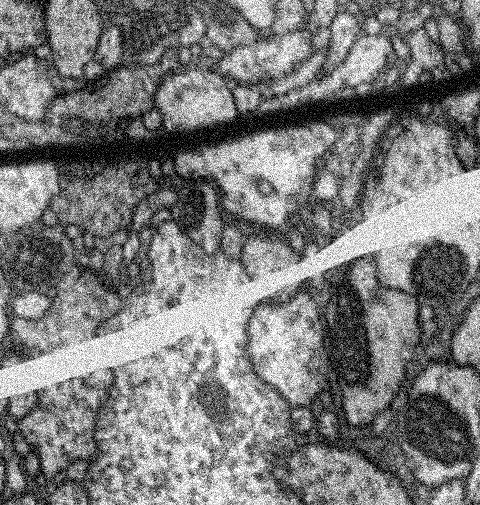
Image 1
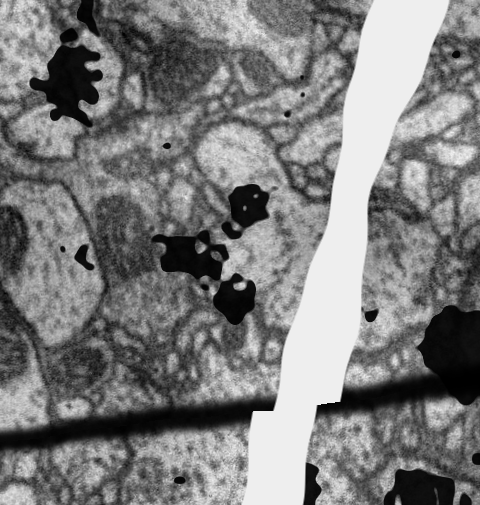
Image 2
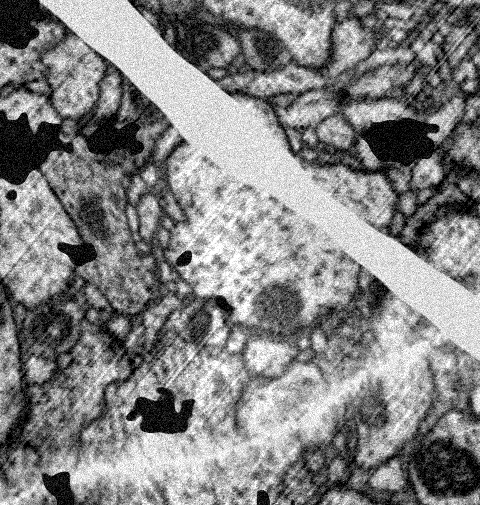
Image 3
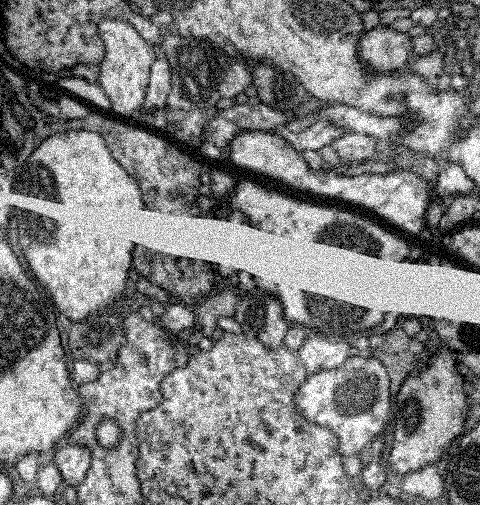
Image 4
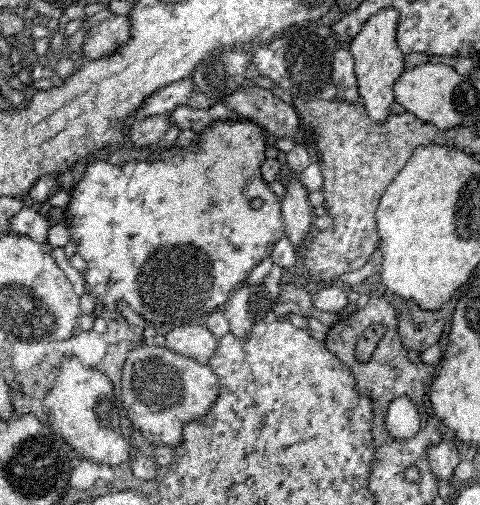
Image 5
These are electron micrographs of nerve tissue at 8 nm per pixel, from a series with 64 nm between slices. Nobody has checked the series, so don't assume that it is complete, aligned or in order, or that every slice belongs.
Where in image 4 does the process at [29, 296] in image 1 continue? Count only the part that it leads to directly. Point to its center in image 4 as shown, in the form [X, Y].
[84, 372]

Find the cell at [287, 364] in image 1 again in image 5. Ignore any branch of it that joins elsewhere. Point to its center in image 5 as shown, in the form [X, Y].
[162, 391]

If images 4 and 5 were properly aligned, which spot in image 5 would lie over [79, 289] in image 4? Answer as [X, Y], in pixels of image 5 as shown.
[430, 273]

